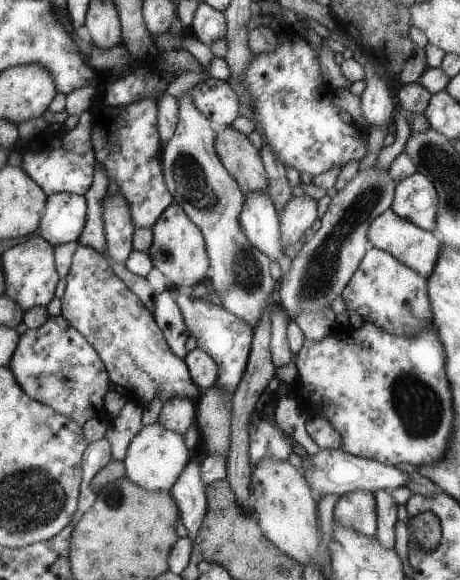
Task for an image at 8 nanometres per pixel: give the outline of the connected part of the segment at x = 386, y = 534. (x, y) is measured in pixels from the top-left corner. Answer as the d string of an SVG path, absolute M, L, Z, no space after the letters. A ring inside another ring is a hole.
M377 489L375 491L375 501L378 503L378 532L374 537L377 543L385 549L393 549L395 538L393 537L393 527L397 521L397 504L391 497L391 490Z

